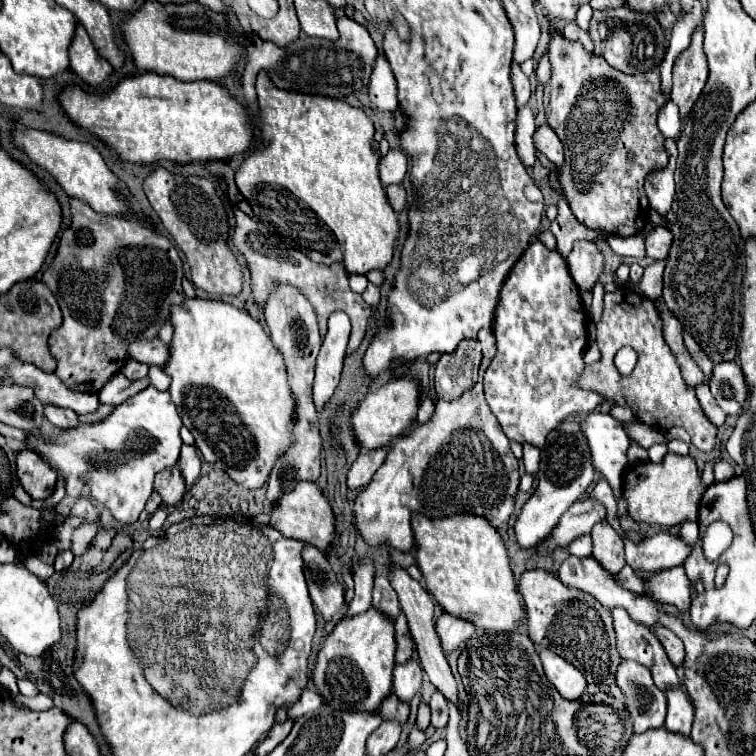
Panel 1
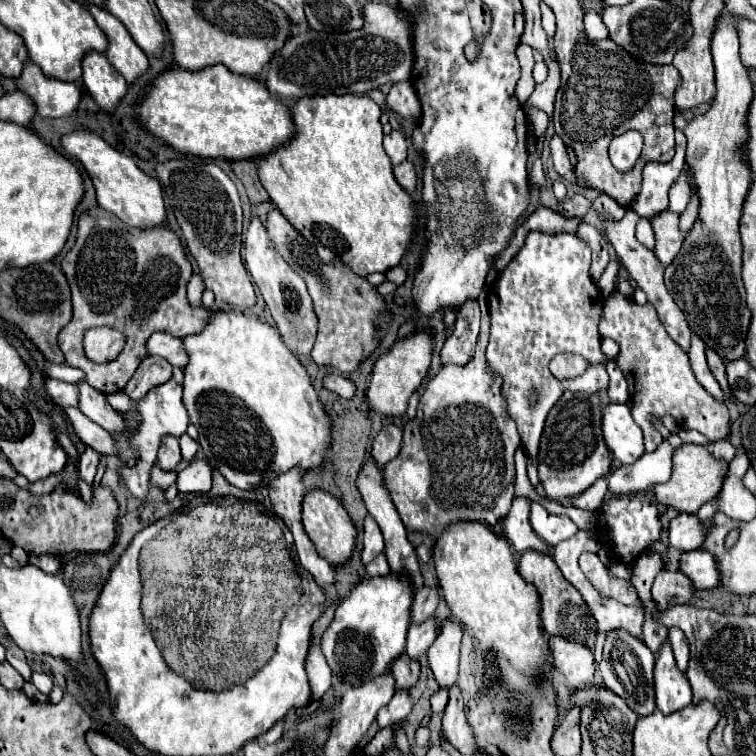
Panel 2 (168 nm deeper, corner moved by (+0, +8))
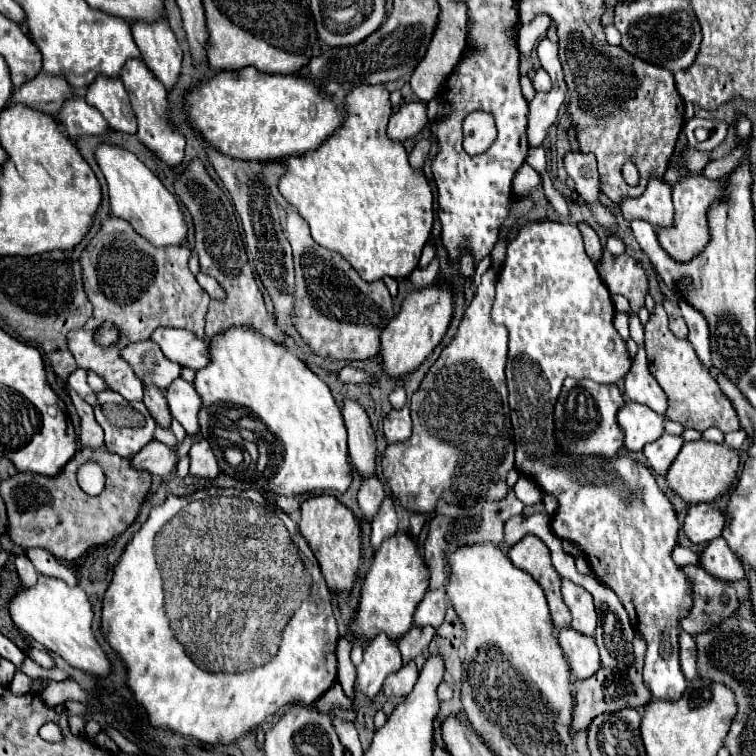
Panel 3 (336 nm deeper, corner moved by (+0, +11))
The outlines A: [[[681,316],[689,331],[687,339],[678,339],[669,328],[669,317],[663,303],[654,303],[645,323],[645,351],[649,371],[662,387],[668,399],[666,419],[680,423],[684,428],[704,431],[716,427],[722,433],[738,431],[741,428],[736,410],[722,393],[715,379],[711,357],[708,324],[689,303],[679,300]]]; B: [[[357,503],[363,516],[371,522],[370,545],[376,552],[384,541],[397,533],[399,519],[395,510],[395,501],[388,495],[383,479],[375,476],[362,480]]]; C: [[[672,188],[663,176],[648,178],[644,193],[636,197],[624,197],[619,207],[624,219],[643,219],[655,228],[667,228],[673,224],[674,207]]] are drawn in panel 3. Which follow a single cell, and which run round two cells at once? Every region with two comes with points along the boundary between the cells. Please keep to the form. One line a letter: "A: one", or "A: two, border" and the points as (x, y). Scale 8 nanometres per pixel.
A: two, border (687, 339), (700, 363), (713, 371)
B: two, border (387, 494), (377, 514), (370, 521)
C: one

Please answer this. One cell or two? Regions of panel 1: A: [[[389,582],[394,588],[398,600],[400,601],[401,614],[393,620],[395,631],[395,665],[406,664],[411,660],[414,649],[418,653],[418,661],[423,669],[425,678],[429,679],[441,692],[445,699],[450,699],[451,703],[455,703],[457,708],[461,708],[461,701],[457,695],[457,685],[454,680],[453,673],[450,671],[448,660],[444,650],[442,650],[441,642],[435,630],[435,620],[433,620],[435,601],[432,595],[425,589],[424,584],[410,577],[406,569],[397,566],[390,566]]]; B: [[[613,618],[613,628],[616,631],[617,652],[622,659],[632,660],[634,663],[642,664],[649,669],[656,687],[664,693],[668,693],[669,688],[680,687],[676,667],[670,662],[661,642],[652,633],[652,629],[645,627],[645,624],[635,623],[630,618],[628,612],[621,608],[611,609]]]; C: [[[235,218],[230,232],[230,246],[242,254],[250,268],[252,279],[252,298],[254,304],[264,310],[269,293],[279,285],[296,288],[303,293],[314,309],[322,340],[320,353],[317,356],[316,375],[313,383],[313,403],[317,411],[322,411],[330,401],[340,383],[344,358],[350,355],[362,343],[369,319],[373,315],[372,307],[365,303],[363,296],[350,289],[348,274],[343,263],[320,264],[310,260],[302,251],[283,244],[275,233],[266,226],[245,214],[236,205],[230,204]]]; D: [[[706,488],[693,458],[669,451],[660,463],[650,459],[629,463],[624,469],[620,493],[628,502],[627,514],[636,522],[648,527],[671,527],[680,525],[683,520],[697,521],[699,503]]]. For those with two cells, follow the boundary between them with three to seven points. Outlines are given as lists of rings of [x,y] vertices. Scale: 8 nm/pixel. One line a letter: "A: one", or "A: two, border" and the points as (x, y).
A: two, border (401, 613), (406, 618), (408, 633), (412, 638), (415, 648)
B: one
C: two, border (322, 336), (326, 332), (328, 317), (336, 310), (342, 311), (351, 326), (347, 354)
D: one

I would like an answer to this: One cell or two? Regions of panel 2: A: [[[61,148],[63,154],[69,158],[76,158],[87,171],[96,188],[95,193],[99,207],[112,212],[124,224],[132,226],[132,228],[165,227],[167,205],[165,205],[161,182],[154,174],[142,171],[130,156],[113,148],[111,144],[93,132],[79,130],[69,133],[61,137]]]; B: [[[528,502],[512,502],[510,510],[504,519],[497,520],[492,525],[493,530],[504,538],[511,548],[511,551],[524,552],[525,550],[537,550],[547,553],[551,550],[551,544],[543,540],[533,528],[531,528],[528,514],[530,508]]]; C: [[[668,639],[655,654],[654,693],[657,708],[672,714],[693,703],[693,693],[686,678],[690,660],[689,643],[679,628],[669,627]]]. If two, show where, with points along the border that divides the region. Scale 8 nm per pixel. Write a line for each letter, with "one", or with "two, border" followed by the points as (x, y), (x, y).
A: one
B: one
C: two, border (668, 641), (676, 666), (685, 673)

